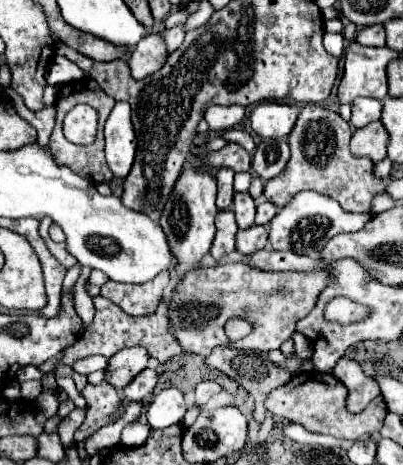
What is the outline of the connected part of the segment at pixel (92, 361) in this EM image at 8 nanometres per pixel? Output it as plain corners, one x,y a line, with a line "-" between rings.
95,355
95,357
85,357
85,359
79,359
73,369
81,375
89,375
93,371
99,371
99,369
105,369
107,367
107,357
101,357
101,355

